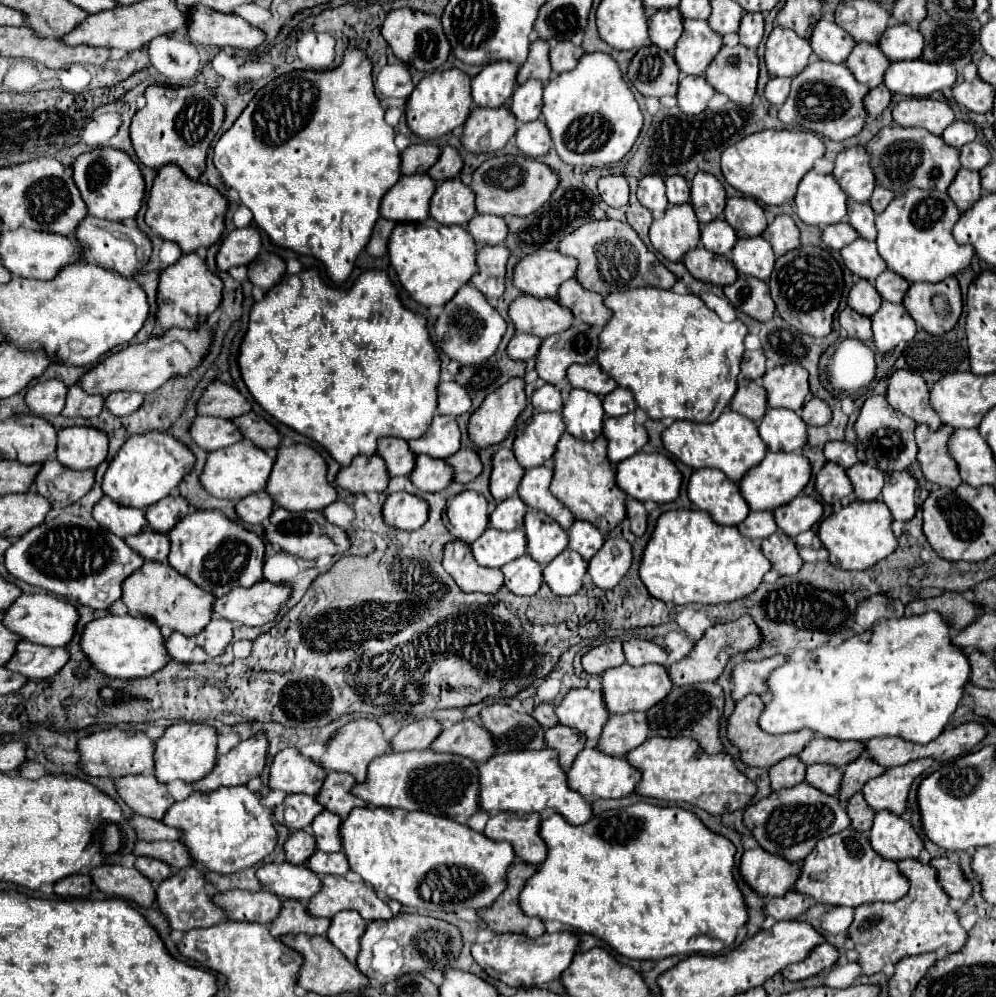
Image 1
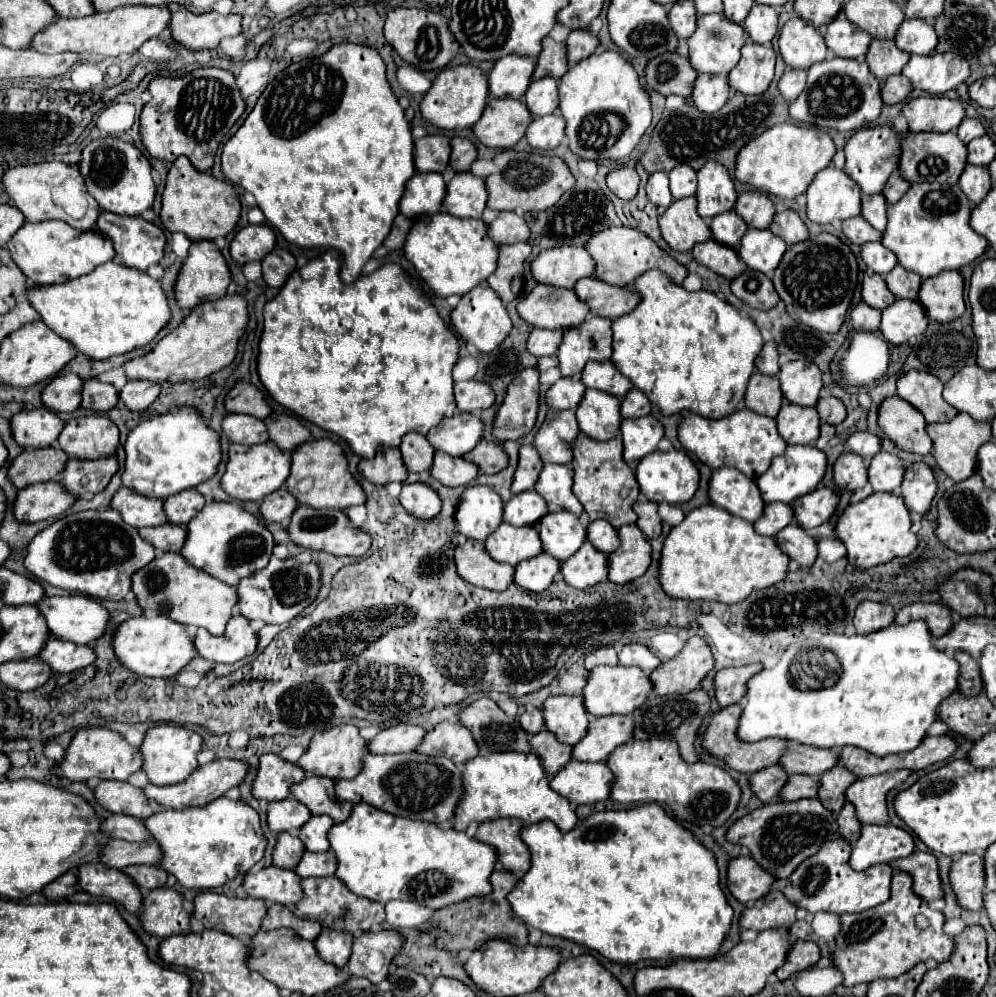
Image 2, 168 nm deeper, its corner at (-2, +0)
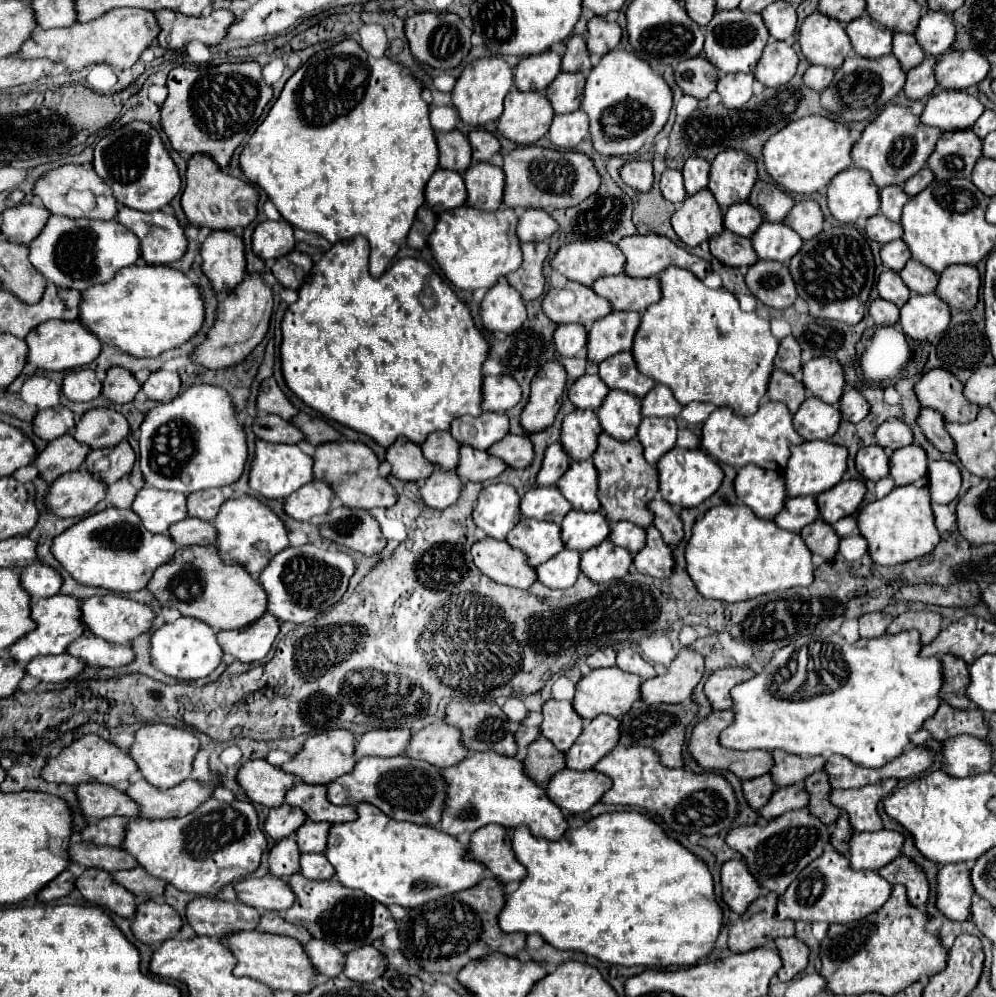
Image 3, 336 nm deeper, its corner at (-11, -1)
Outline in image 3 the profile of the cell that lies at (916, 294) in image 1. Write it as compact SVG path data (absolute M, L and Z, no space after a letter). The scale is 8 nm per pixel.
M973 265L947 267L937 283L937 297L949 305L949 309L971 311L979 297L979 271Z

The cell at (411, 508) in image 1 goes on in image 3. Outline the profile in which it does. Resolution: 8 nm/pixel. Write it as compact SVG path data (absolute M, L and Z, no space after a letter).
M455 471L433 473L419 487L419 495L423 503L433 509L449 507L459 499L459 493L461 493L461 481L455 475Z

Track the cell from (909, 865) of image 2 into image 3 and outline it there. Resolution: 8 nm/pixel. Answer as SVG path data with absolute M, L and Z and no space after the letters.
M901 855L883 869L879 869L879 875L883 875L891 885L905 885L907 897L915 907L921 907L929 901L929 879L923 867L913 859Z

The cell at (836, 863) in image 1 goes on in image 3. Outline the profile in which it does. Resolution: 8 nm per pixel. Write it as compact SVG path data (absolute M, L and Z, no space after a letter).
M827 847L823 857L815 859L799 877L787 887L787 893L779 897L777 917L793 921L825 921L825 923L847 923L867 917L869 913L883 907L891 895L891 883L883 881L877 871L855 871L849 867L849 859Z

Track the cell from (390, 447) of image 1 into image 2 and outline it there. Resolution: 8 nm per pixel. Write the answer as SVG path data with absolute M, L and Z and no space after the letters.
M418 432L406 434L400 444L400 450L408 472L422 472L432 468L432 458L436 450L432 448L432 444L426 440L424 434Z

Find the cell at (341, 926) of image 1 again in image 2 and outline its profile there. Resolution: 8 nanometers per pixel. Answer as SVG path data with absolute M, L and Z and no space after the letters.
M322 928L320 936L314 940L318 956L336 968L344 968L346 960L350 958L350 944L352 936L346 936L346 932L334 932L330 928Z

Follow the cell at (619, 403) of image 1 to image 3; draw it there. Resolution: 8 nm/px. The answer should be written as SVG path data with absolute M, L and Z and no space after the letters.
M655 385L641 399L641 415L643 417L675 417L679 415L681 405L675 401L673 393L665 385Z

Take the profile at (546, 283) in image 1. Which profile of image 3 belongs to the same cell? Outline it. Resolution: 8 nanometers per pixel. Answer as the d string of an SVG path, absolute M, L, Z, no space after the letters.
M607 241L567 243L551 259L551 267L555 271L585 287L591 287L599 277L621 273L623 265L625 255L617 249L617 245Z

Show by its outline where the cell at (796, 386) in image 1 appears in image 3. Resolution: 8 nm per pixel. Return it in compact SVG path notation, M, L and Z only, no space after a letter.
M817 357L803 363L803 385L807 395L819 397L829 405L835 405L841 397L845 375L841 365L831 357Z

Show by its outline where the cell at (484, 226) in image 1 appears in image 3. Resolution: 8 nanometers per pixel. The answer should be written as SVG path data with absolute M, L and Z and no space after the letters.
M527 209L517 223L517 237L525 241L547 241L557 231L553 217L541 209Z

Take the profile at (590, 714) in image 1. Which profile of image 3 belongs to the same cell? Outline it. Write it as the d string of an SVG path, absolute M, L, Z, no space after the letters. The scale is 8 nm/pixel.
M549 699L543 705L541 733L553 741L559 751L567 751L583 731L583 719L575 713L571 701Z

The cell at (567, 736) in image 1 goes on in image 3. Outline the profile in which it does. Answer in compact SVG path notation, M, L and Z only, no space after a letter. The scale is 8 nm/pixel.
M543 735L529 745L523 763L525 771L531 773L531 777L535 777L535 781L543 787L555 773L567 767L565 753L559 753L559 749L555 749L555 745L551 745L551 741L547 741L547 737Z

